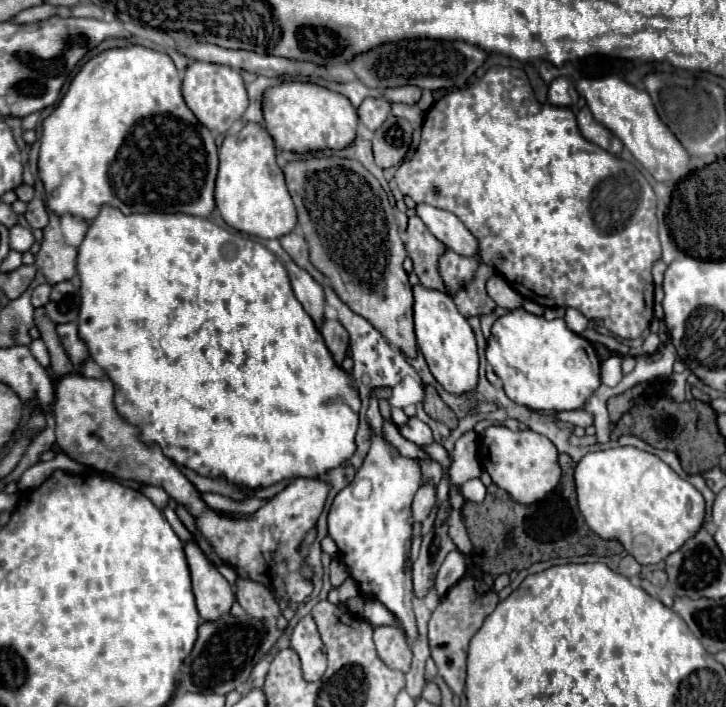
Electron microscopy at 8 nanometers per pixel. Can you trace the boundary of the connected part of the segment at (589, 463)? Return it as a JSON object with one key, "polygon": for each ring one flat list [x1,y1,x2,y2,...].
{"polygon":[[634,446,588,452,574,472,578,506,586,524,606,540,618,540,640,564,658,564,704,526,704,496,666,462]]}

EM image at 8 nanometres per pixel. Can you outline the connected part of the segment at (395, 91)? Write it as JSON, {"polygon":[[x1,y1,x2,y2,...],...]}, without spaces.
{"polygon":[[388,88,384,92,384,98,390,102,404,102,404,104,416,104,422,98,422,90,420,88]]}

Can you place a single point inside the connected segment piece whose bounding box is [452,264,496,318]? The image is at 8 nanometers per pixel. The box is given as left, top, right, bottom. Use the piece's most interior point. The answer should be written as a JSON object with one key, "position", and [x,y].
{"position":[472,300]}

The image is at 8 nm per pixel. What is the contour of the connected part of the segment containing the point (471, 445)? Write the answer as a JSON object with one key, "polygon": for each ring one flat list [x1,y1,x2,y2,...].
{"polygon":[[468,430,462,434,462,438,456,442,456,446,452,450,450,482,456,486,464,484,470,478,478,478,482,474,482,468,478,462,476,438,478,438,478,434,474,430]]}

